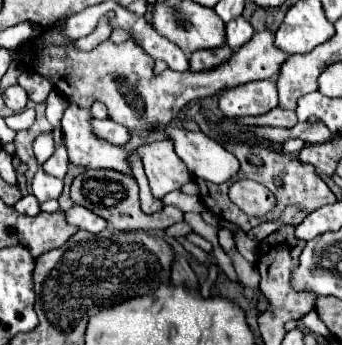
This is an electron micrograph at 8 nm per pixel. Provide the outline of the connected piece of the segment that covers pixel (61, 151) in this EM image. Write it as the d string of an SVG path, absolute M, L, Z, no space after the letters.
M57 128L55 130L55 154L43 164L43 170L49 172L51 176L57 176L57 178L63 178L67 174L67 166L69 166L69 160L67 160L67 152L65 152L65 146L63 146L63 138L61 138L61 130Z

